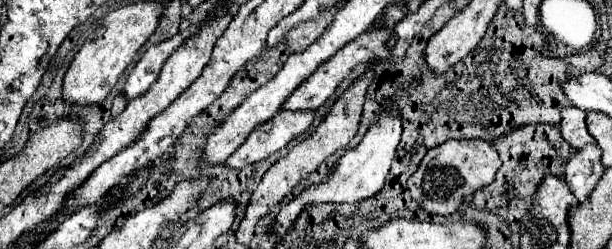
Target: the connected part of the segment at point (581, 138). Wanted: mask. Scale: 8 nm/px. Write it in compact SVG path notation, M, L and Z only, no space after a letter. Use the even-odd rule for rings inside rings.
M563 108L561 110L561 122L559 122L559 130L561 136L575 148L579 150L579 146L583 144L595 144L595 140L591 138L591 134L587 134L587 126L585 126L585 112L579 108Z

